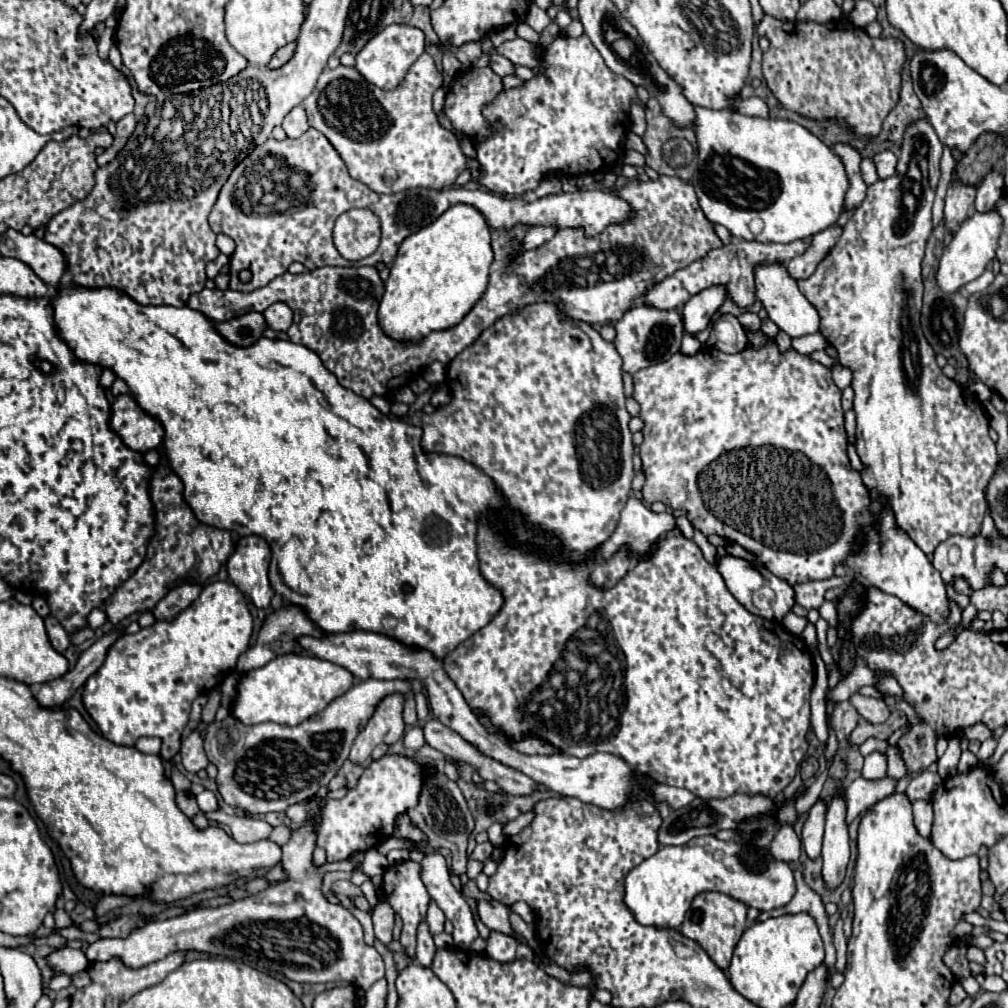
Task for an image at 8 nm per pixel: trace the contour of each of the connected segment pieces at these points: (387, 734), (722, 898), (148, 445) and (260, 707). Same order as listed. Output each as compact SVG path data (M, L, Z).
M390 694L382 698L372 714L372 718L366 722L366 726L360 730L352 744L350 760L356 764L362 764L370 758L372 750L378 744L394 744L404 736L404 720L402 720L402 708L404 708L404 696L402 694Z
M702 892L694 898L690 910L686 912L684 924L680 926L680 932L698 942L702 946L702 950L716 962L718 968L728 968L734 948L742 936L742 932L746 930L746 910L748 906L740 900L734 900L728 894L722 892Z
M122 394L114 400L110 428L122 438L128 448L136 452L148 452L156 448L164 438L160 422L144 414L130 394Z
M284 654L266 666L246 672L232 702L232 716L246 726L260 722L276 722L282 726L298 726L310 716L322 712L334 698L350 690L354 676L332 662L310 654Z

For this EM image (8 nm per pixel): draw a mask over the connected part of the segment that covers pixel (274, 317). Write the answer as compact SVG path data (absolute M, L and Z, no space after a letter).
M276 302L264 310L264 318L266 318L268 328L272 328L276 332L288 332L288 328L292 324L292 310L286 304Z

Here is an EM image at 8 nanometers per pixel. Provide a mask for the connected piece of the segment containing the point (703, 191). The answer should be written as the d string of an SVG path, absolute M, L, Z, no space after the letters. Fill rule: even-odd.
M694 108L694 132L698 140L698 168L692 186L698 194L698 202L706 218L714 224L722 224L732 236L756 242L788 244L814 236L830 228L842 214L844 194L848 190L848 178L840 158L814 134L790 120L778 118L752 118L736 110L710 110ZM760 218L764 228L754 236L748 224Z

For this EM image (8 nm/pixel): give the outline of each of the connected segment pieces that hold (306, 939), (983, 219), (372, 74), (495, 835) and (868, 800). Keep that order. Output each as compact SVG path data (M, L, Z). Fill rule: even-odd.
M304 822L302 828L292 832L290 842L286 846L282 846L282 852L284 852L282 868L284 868L286 878L270 884L266 890L262 890L254 896L246 896L242 900L234 900L234 902L218 906L218 908L192 910L192 912L186 912L186 914L170 918L170 920L150 922L144 928L132 932L128 938L122 938L122 940L100 938L88 946L86 958L90 962L106 962L112 956L120 956L126 966L140 968L150 962L162 960L164 956L168 956L170 952L176 952L176 950L198 950L198 952L226 956L230 960L248 962L248 964L252 964L256 968L264 968L268 972L280 972L288 980L294 980L294 982L338 982L338 980L344 980L344 982L350 982L360 988L370 988L376 980L384 978L384 962L382 962L380 954L376 952L376 948L368 948L364 944L362 924L358 922L358 918L350 910L346 910L344 906L328 902L328 898L322 892L322 878L326 872L354 870L354 864L352 862L334 862L334 864L326 862L322 866L316 866L314 856L312 856L314 848L316 848L314 836L316 836L316 824L312 824L312 822ZM296 920L304 920L310 926L318 926L318 928L286 928L288 922L296 922Z
M996 210L986 212L986 214L974 212L960 226L960 230L952 236L952 242L944 250L944 254L940 258L938 272L936 272L936 282L942 288L942 292L946 292L946 294L958 292L960 288L964 288L968 282L976 280L986 270L986 266L994 258L994 252L996 252L996 246L998 246L1000 228L1002 228L1002 218L1000 218L1000 214Z
M392 24L386 26L380 34L368 40L368 44L356 54L356 70L374 86L382 90L392 90L396 88L408 68L418 60L418 56L424 52L424 34L418 28L406 26L406 24Z
M494 822L487 830L488 839L495 848L501 848L505 843L502 833L502 826L498 822Z
M884 776L880 780L854 780L842 794L846 800L846 824L850 824L856 816L860 816L868 806L872 806L876 800L892 794L896 790L898 780Z

